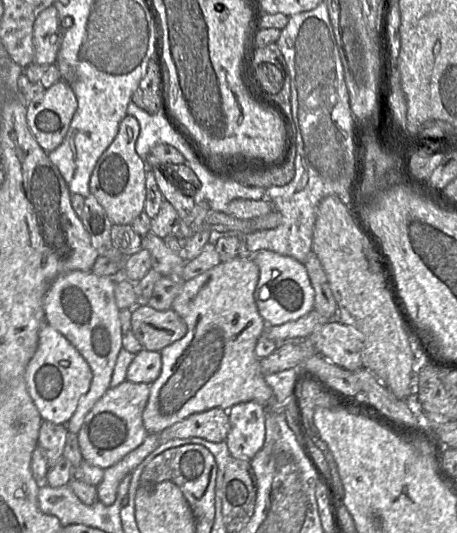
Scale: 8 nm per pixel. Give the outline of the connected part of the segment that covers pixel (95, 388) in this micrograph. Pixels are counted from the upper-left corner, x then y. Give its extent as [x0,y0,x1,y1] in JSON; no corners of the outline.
[44,270,122,434]

